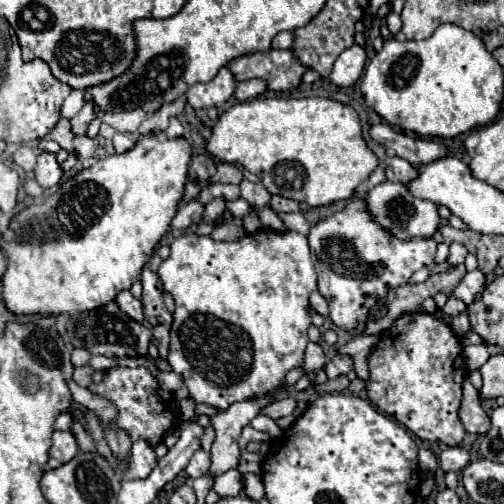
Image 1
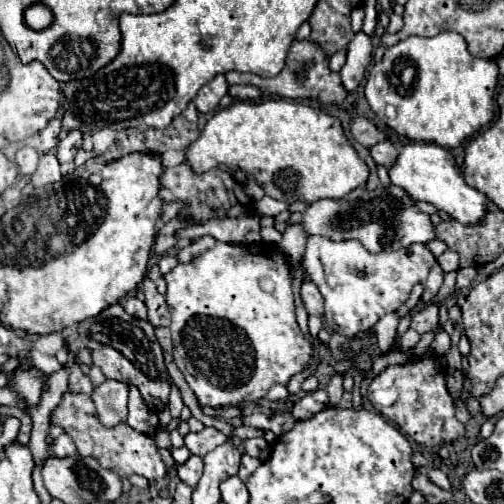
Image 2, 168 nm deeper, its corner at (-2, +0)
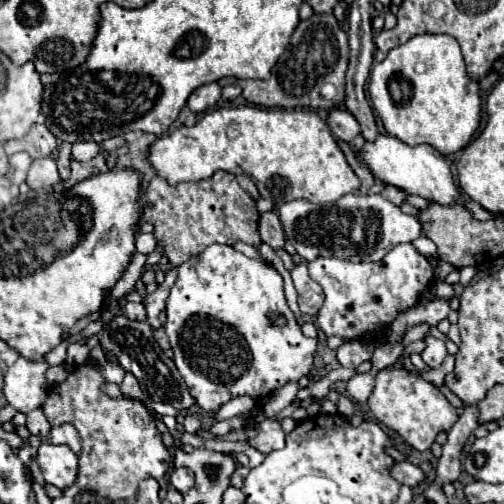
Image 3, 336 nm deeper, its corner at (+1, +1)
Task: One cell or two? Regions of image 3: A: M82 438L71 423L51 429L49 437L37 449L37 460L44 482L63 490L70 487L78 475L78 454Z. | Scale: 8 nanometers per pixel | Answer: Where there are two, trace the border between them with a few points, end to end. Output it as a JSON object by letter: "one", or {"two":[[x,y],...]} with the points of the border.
{"A":{"two":[[46,439],[53,443],[63,443],[77,454]]}}

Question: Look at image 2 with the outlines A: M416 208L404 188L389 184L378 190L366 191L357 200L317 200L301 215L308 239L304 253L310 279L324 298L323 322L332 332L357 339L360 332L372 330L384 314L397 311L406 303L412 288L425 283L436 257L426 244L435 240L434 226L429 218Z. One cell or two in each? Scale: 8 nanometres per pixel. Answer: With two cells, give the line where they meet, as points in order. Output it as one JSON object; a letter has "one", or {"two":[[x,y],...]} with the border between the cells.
{"A":{"two":[[308,235],[325,235],[336,240],[355,238],[375,252],[416,242],[425,244]]}}

